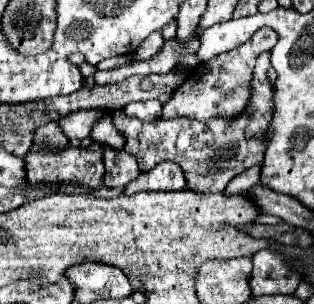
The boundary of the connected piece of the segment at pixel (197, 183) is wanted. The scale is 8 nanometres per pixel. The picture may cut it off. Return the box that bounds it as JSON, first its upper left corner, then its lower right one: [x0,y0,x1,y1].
[113,52,275,192]

